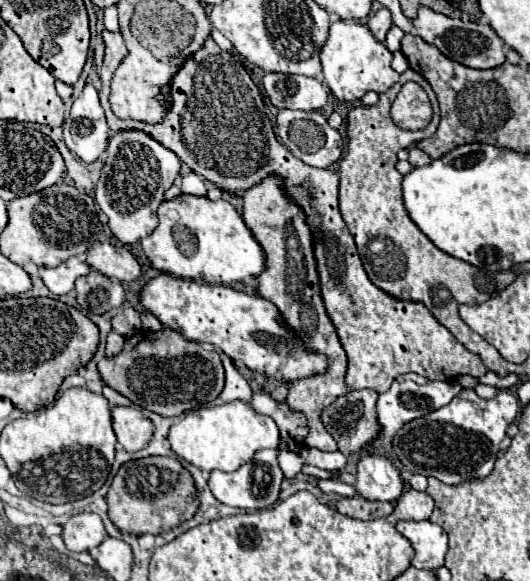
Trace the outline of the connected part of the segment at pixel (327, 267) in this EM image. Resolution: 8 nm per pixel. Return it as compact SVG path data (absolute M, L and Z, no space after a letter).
M104 31L102 37L106 53L98 71L102 81L100 103L112 133L130 129L146 131L146 135L174 151L194 173L202 175L222 191L248 191L270 175L280 177L286 195L306 211L306 223L314 235L314 259L318 259L324 307L348 357L346 385L350 389L384 393L394 377L404 373L418 373L430 381L452 381L464 373L482 377L486 373L482 359L466 351L466 347L458 343L422 303L394 299L372 285L356 253L354 237L338 209L338 173L328 167L316 169L302 163L276 139L258 87L232 53L224 51L224 57L212 57L222 55L222 49L210 37L176 73L170 91L172 105L166 121L160 125L146 125L140 121L122 121L112 113L108 101L112 75L128 51L120 33Z

